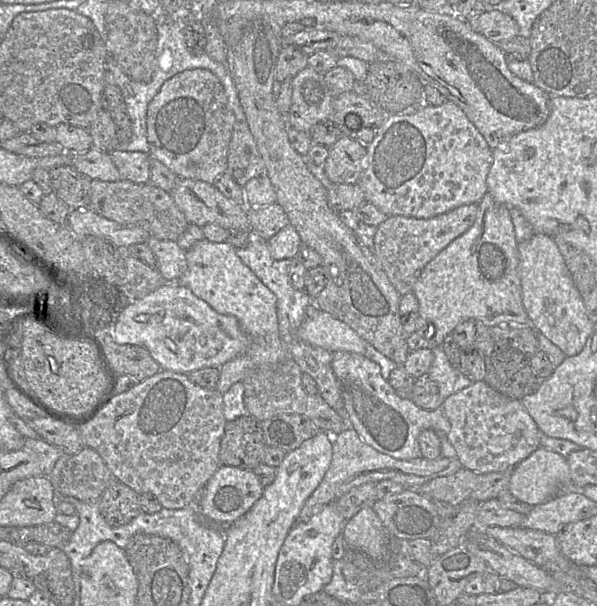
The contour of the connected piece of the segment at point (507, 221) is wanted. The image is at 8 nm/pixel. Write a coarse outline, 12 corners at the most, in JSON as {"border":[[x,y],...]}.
{"border":[[509,209],[474,224],[424,267],[415,331],[530,325]]}

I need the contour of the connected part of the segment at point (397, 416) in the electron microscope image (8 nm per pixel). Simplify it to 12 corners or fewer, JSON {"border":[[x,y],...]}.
{"border":[[332,355],[348,427],[393,458],[445,434],[463,468],[514,468],[540,447],[521,401],[484,380],[426,410],[379,364]]}

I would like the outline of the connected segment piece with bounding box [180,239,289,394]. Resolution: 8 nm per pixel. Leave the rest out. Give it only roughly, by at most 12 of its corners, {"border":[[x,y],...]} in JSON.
{"border":[[226,242],[186,251],[180,284],[234,316],[247,350],[220,367],[221,394],[288,358],[277,297]]}

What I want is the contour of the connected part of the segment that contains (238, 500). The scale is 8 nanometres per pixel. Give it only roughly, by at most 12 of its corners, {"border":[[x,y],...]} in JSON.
{"border":[[221,465],[198,509],[230,525],[262,496],[251,470]]}

